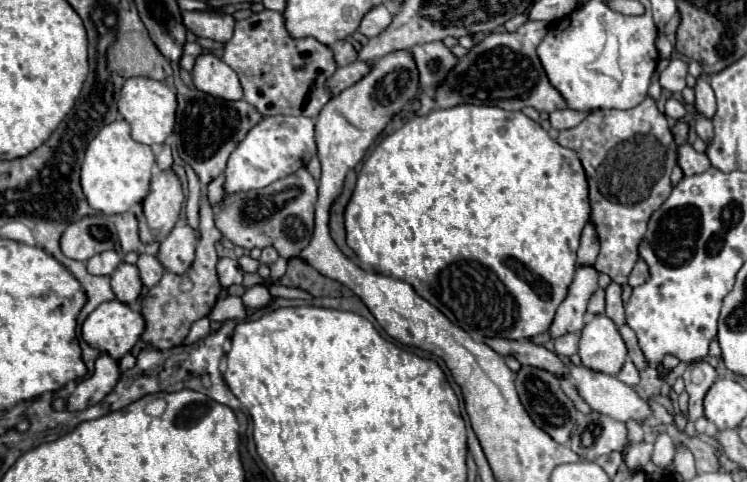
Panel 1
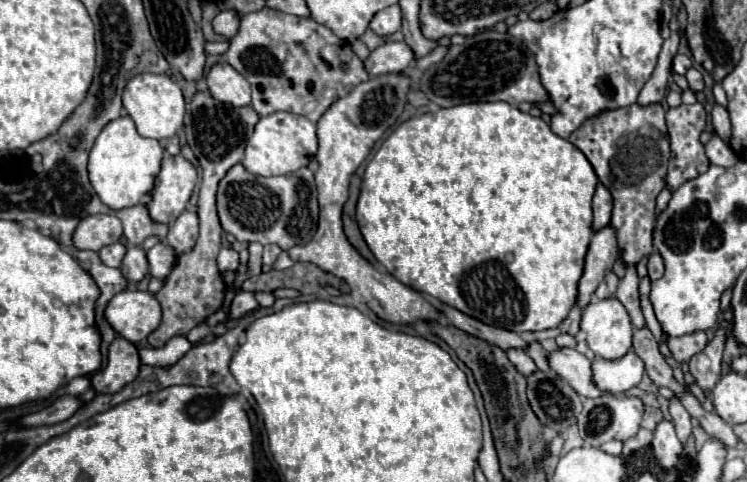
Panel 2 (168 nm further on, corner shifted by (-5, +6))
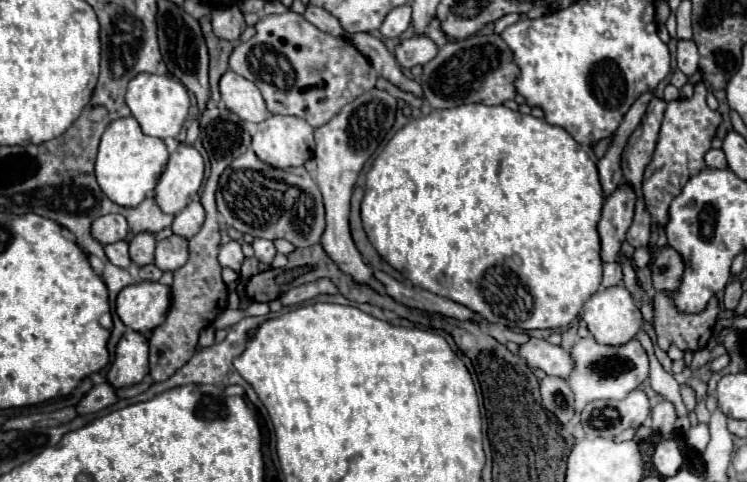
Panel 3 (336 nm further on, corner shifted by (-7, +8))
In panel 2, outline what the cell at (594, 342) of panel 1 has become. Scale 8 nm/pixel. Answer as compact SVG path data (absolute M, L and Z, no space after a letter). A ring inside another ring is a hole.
M615 297L589 303L583 311L581 331L585 331L595 357L613 361L631 349L633 327L625 307Z

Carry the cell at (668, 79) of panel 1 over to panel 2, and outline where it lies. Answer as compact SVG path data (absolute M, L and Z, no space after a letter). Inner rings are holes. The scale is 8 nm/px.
M675 55L673 57L673 73L685 75L689 67L691 67L691 59L687 55Z

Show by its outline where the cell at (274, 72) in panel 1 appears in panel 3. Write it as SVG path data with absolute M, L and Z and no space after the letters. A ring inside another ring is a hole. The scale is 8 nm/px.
M299 13L267 15L255 29L255 37L233 49L229 69L259 87L269 113L295 115L319 129L347 103L375 87L375 69L351 43L319 31Z

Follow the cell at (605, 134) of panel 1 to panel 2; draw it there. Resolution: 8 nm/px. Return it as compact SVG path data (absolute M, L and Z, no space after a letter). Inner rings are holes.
M631 105L631 107L619 107L619 109L605 109L593 117L589 117L577 131L569 135L569 141L583 151L583 155L593 165L599 181L611 191L613 195L613 215L611 215L611 227L617 233L617 247L621 251L621 259L627 267L637 265L643 257L651 255L651 233L655 227L655 199L659 191L665 187L667 167L671 159L671 145L667 137L667 123L665 123L665 109L655 105Z

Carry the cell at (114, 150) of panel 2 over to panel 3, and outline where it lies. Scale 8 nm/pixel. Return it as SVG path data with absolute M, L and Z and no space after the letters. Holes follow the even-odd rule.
M125 117L109 123L101 137L99 155L95 163L95 175L103 193L117 205L137 207L149 191L155 189L165 165L167 165L167 147L161 139L149 137L141 131L135 117Z

